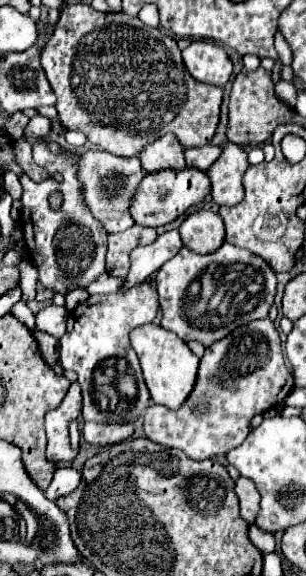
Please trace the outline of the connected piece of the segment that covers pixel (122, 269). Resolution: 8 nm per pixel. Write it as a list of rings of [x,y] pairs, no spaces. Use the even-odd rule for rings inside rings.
[[[133,225],[123,233],[109,235],[109,251],[107,251],[107,273],[113,277],[125,277],[129,271],[129,253],[139,245],[141,227]]]

